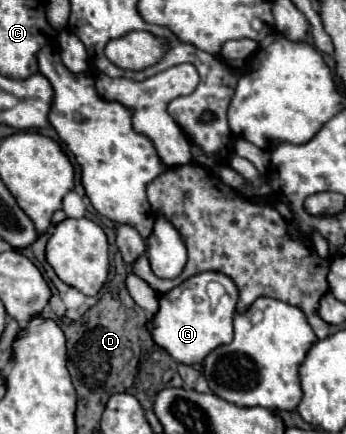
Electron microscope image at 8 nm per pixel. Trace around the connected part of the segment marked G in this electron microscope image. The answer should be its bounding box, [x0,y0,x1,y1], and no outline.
[147,273,237,365]

